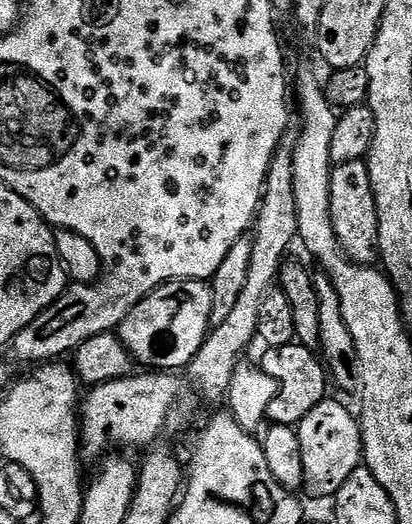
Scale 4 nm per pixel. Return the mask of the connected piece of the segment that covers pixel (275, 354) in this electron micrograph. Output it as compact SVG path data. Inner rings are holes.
M291 343L284 347L265 348L258 364L269 378L278 385L277 395L268 403L266 418L271 424L288 427L297 426L304 415L327 398L327 387L330 387L328 371L321 358L306 347Z

